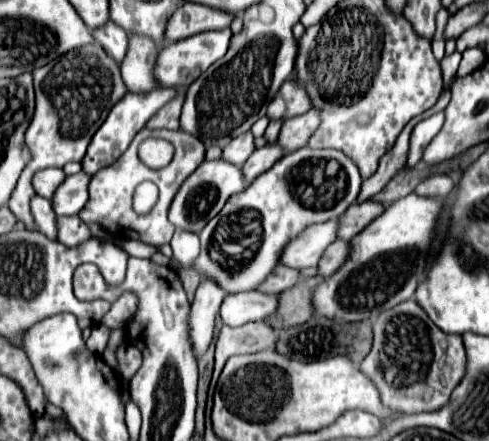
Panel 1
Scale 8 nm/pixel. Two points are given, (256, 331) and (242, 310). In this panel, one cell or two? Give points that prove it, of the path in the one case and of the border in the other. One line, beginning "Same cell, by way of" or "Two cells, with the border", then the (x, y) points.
Two cells, with the border (224, 325), (236, 328), (237, 326), (243, 326), (243, 324), (267, 320)

